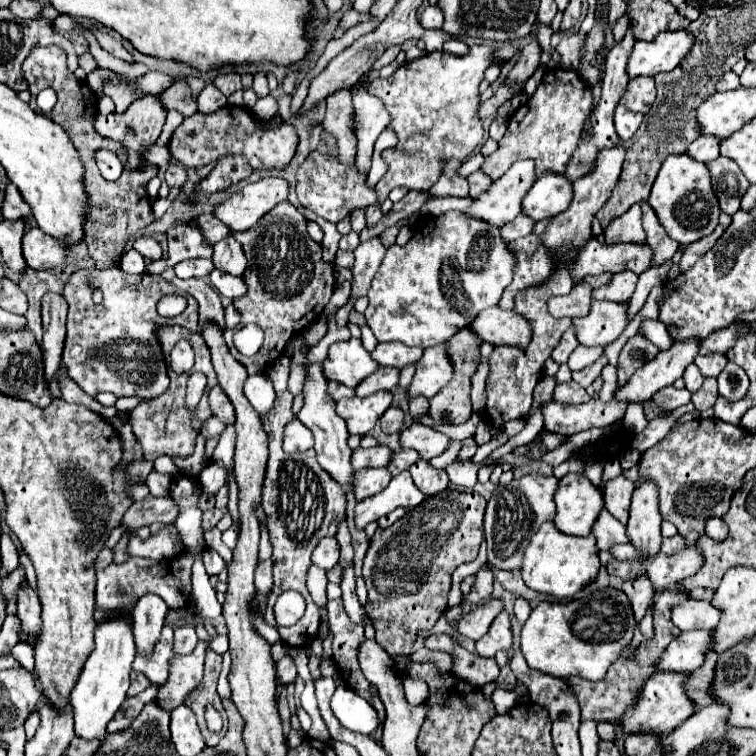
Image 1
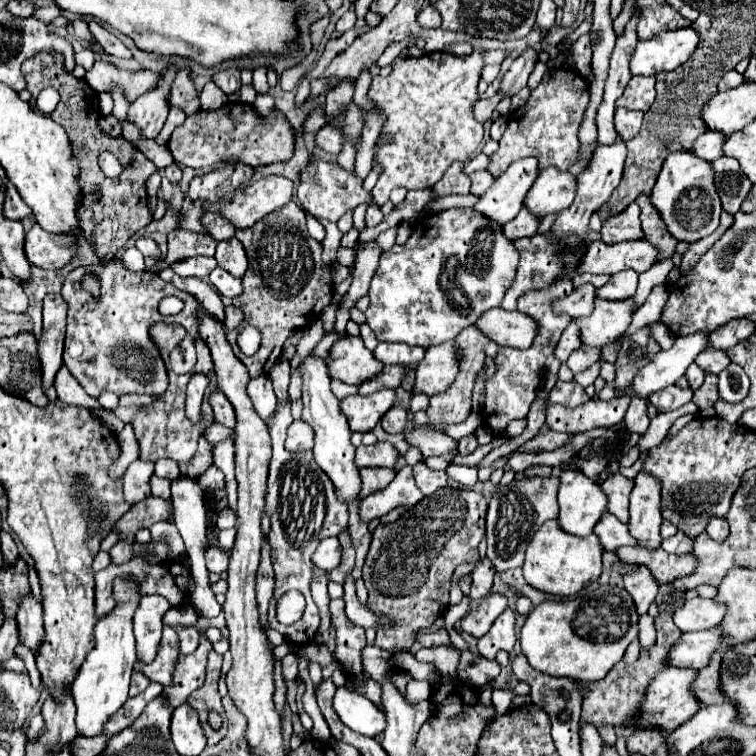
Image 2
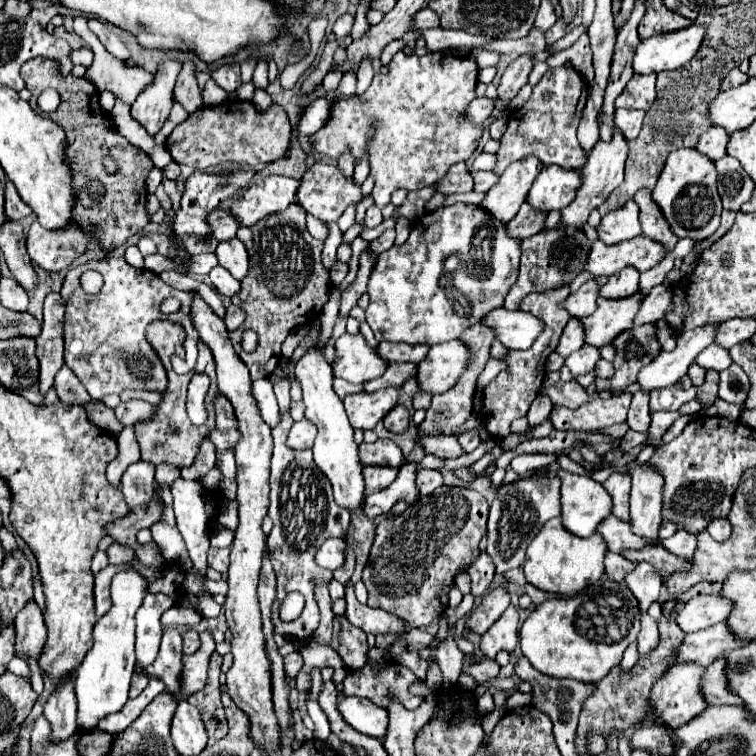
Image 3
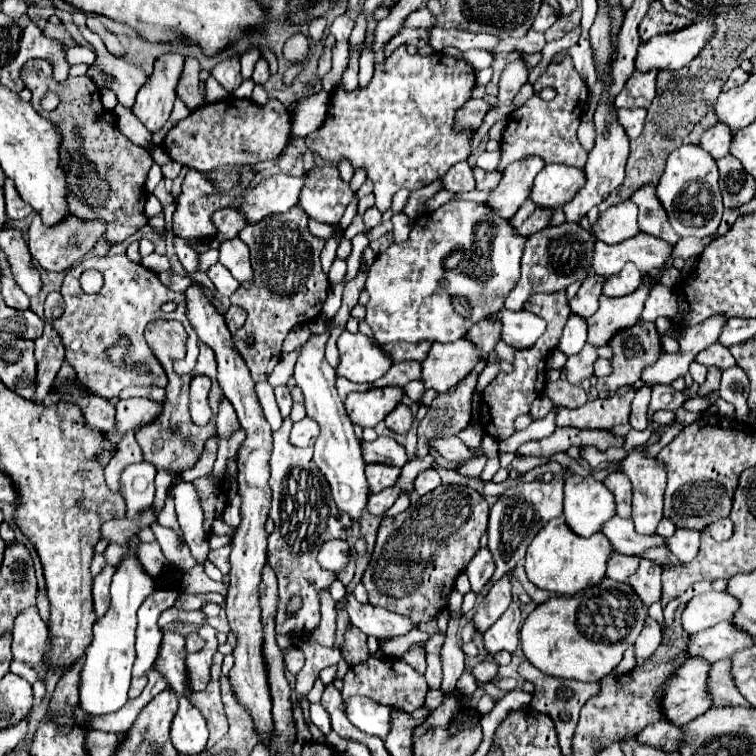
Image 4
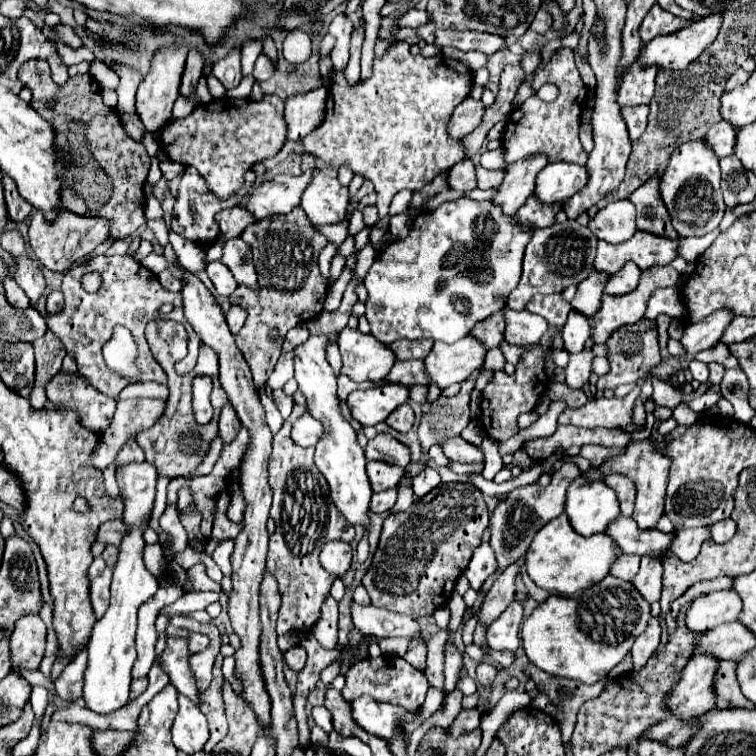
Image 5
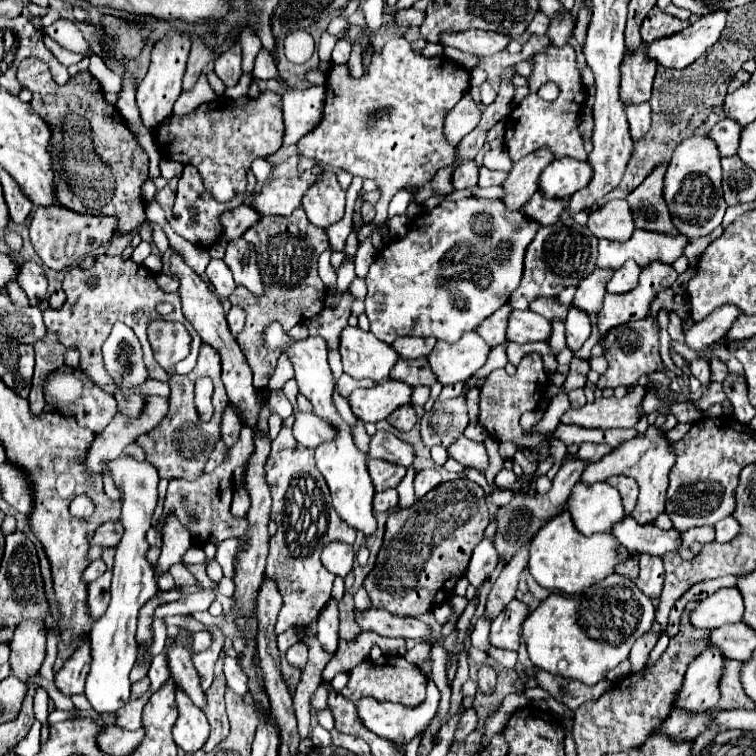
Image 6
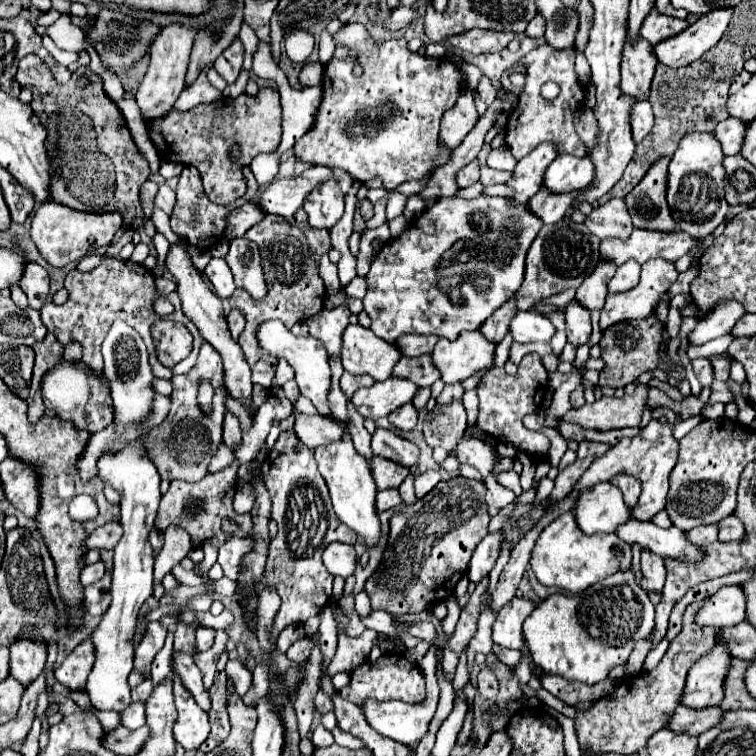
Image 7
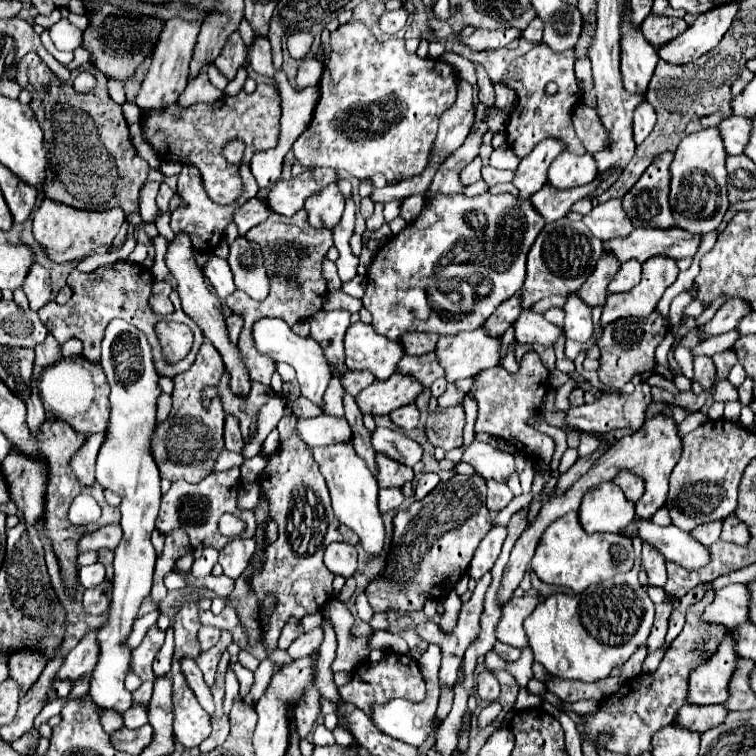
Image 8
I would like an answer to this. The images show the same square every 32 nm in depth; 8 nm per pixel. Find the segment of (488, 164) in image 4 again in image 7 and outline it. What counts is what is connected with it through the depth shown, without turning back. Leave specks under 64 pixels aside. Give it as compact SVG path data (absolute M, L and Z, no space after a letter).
M496 148L492 150L488 156L486 156L486 164L490 168L498 168L498 170L508 170L512 172L514 166L516 166L516 160L512 158L510 150L508 148Z

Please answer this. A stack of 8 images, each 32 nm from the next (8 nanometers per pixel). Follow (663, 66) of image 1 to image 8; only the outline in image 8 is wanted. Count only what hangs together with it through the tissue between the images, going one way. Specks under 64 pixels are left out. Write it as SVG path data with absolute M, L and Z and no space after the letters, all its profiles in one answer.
M738 2L734 6L718 6L698 16L698 20L692 26L688 26L686 32L656 48L658 56L668 64L678 64L678 66L700 58L702 54L718 46L718 42L722 40L722 36L730 28L730 22L736 16L736 10Z

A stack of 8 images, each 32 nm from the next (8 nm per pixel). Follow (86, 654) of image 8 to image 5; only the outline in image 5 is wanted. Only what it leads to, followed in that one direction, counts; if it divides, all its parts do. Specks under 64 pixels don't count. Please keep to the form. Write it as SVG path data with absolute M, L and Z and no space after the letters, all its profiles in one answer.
M86 650L74 658L74 662L66 664L64 672L56 680L56 696L62 700L74 702L82 694L82 666L86 664Z

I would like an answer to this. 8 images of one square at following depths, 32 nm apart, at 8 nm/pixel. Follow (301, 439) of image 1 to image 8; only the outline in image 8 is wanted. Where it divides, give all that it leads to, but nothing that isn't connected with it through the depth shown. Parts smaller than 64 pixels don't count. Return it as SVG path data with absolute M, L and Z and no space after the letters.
M320 414L314 418L298 418L296 430L310 448L350 440L350 426L346 418L336 418L328 414Z

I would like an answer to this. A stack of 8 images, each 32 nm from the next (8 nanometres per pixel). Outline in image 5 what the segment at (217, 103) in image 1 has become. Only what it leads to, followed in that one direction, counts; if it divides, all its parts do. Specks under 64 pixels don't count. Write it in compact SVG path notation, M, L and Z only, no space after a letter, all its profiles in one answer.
M212 73L207 76L207 84L208 88L210 88L210 96L212 96L214 100L218 100L218 98L224 98L224 96L226 96L226 89Z

